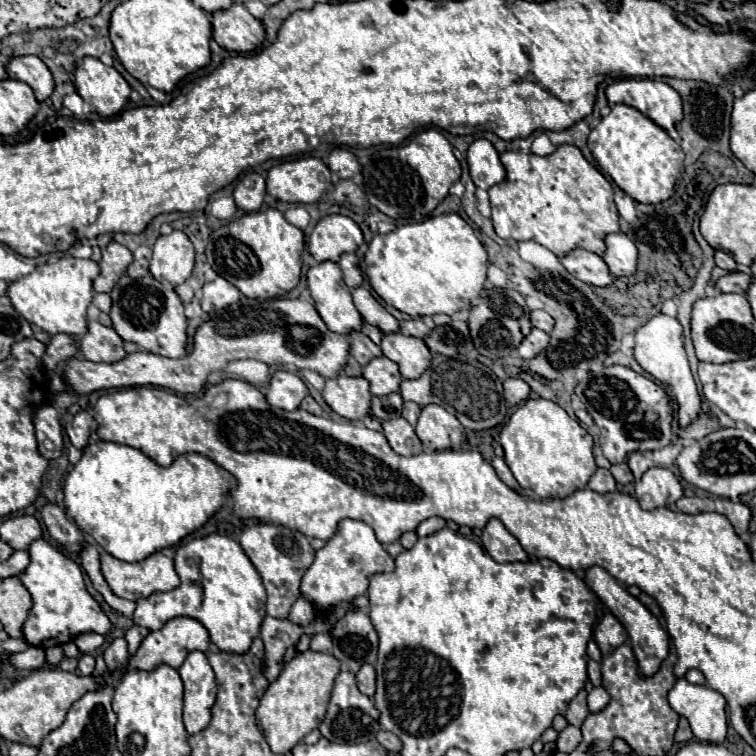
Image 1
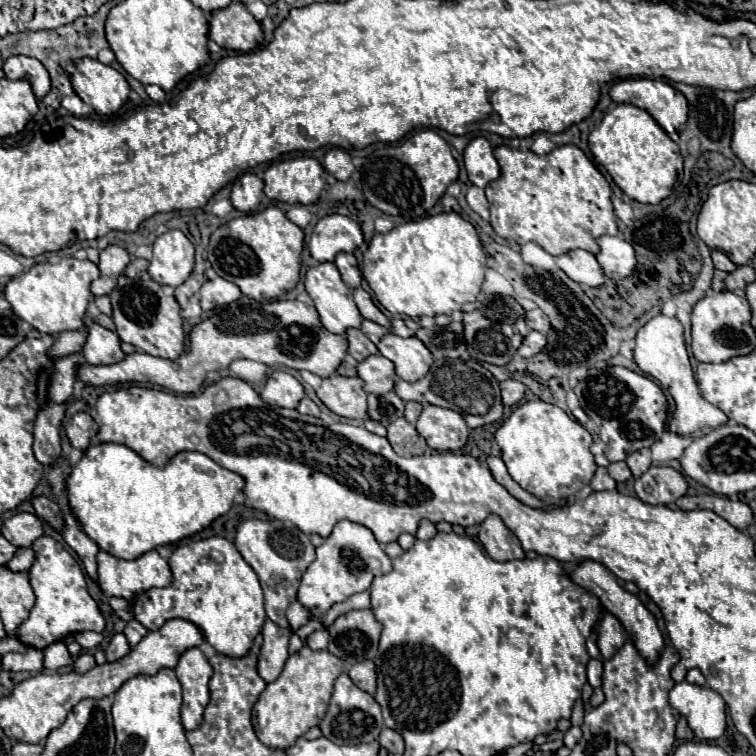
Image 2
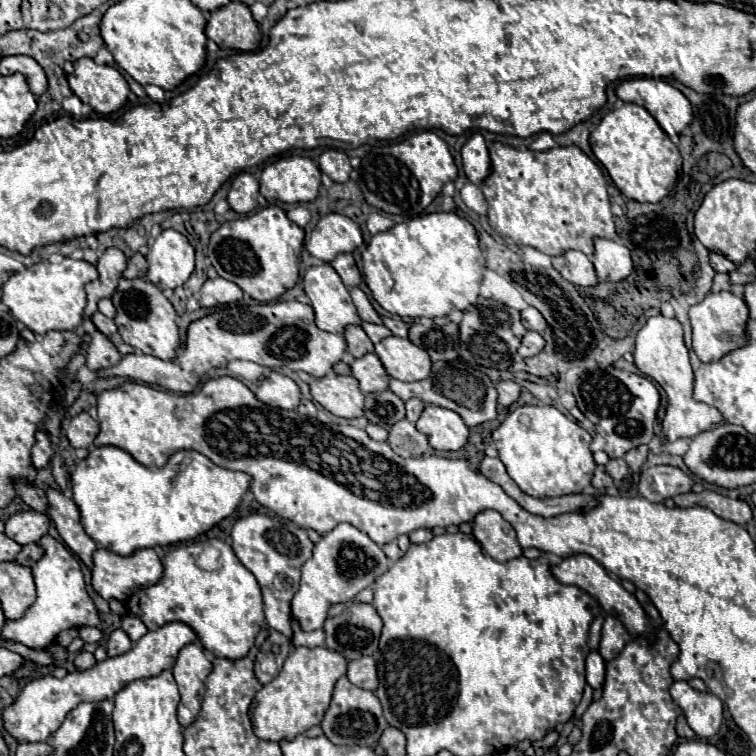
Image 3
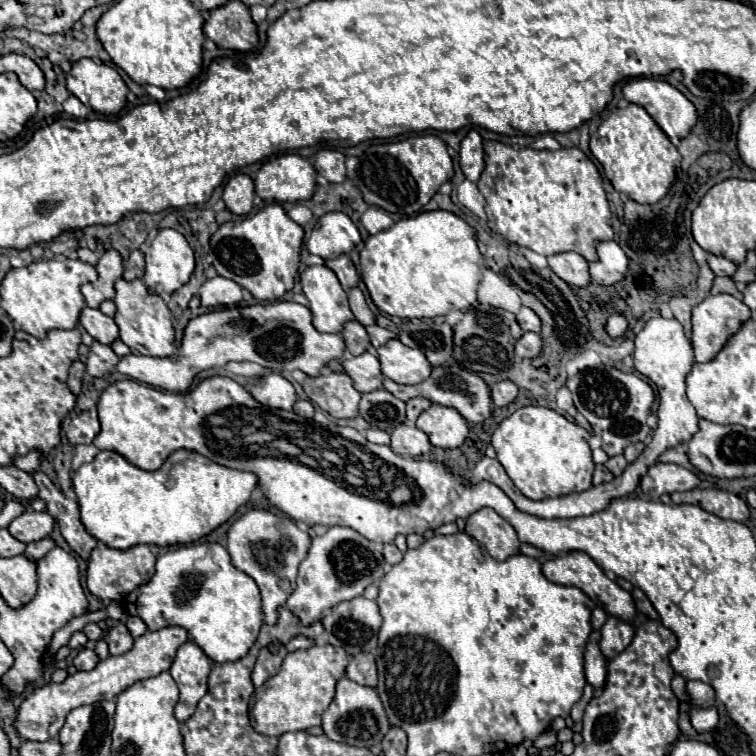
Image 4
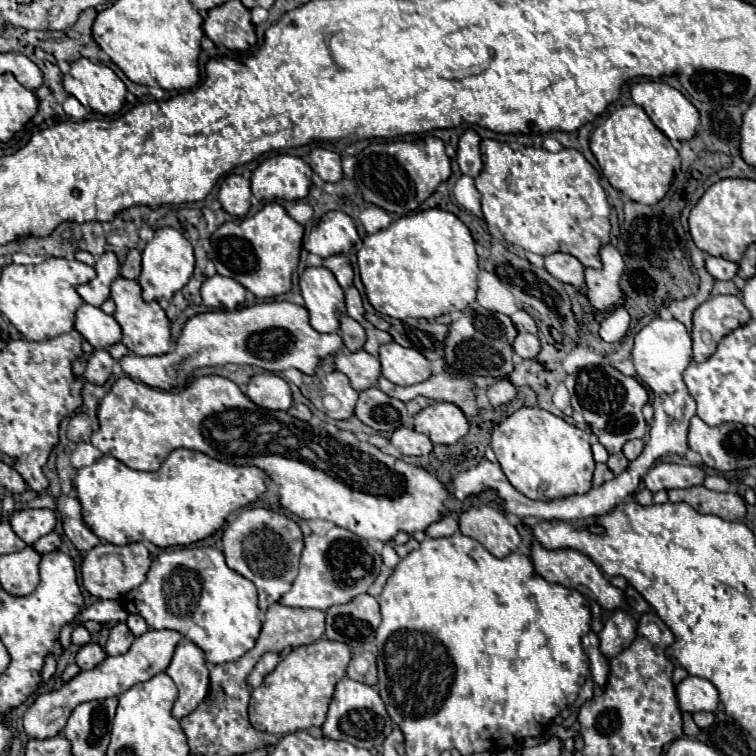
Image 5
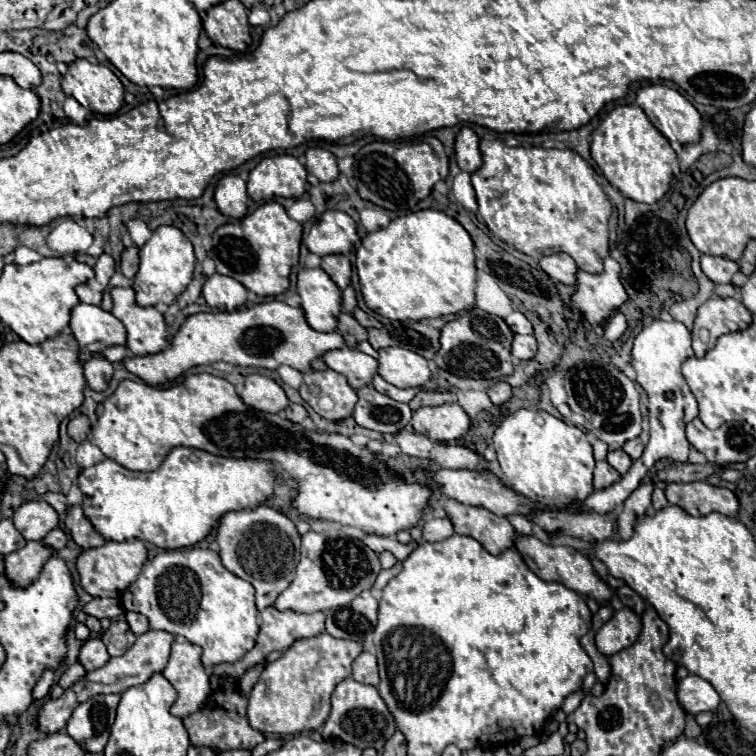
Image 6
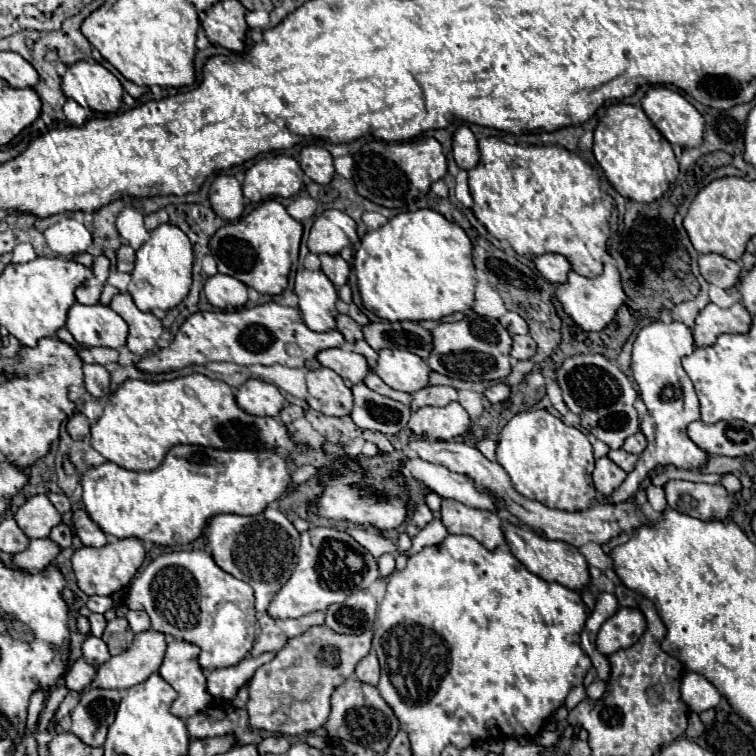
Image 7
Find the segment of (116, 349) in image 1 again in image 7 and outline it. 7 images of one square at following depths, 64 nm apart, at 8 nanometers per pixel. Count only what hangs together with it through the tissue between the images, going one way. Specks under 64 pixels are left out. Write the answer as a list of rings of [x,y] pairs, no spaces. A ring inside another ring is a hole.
[[[84,364],[84,386],[86,390],[98,398],[98,400],[106,400],[110,394],[110,374],[98,366],[98,364]]]

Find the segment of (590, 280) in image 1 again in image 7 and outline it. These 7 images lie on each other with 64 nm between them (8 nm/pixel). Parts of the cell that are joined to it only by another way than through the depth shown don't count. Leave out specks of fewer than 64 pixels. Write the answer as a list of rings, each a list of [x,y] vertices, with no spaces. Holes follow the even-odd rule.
[[[542,254],[534,258],[536,270],[550,282],[566,282],[566,274],[570,270],[570,264],[560,254]]]

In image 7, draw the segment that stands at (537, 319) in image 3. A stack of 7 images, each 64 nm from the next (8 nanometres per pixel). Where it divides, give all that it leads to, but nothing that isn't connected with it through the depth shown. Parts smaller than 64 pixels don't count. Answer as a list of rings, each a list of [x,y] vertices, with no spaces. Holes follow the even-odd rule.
[[[506,312],[506,314],[500,318],[500,324],[504,324],[504,328],[510,332],[510,336],[528,334],[526,322],[524,322],[516,312]]]

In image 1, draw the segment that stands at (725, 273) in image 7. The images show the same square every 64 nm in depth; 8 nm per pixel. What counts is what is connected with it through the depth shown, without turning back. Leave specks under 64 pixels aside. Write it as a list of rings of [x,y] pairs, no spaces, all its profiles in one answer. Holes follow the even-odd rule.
[[[716,250],[716,266],[720,266],[720,268],[724,268],[724,270],[728,270],[728,272],[734,272],[734,270],[738,270],[738,264],[732,260],[732,256],[728,254],[728,252],[724,252],[724,250]]]

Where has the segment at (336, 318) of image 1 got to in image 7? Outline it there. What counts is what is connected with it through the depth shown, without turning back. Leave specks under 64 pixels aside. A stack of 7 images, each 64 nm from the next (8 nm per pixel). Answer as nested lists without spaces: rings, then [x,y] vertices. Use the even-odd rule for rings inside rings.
[[[320,270],[296,272],[294,292],[300,298],[300,312],[304,324],[314,332],[328,332],[336,328],[336,288]]]

